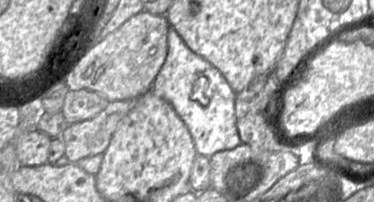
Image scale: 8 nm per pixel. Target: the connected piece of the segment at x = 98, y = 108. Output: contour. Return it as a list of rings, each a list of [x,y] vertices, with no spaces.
[[[71,90],[66,94],[61,113],[68,125],[90,120],[103,111],[109,101],[99,94],[86,90]]]

